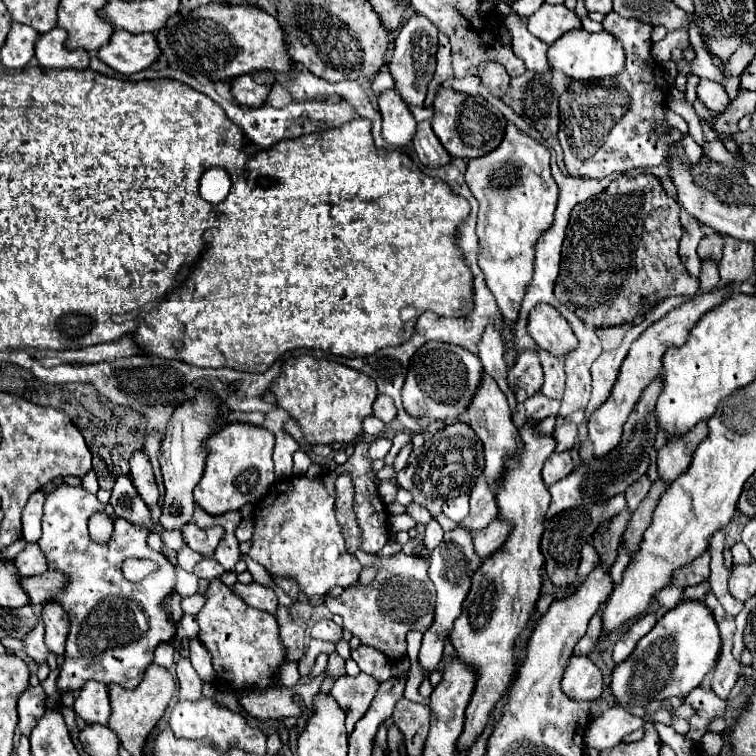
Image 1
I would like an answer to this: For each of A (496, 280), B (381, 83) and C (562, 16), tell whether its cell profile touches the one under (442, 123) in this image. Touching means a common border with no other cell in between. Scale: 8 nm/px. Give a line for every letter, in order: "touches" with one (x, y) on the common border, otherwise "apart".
A: touches (494, 147)
B: apart
C: apart

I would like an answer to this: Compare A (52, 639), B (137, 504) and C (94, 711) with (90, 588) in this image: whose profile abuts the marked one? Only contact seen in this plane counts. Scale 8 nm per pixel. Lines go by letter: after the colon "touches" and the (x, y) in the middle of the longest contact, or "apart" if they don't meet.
A: touches (68, 620)
B: touches (126, 519)
C: touches (95, 681)

